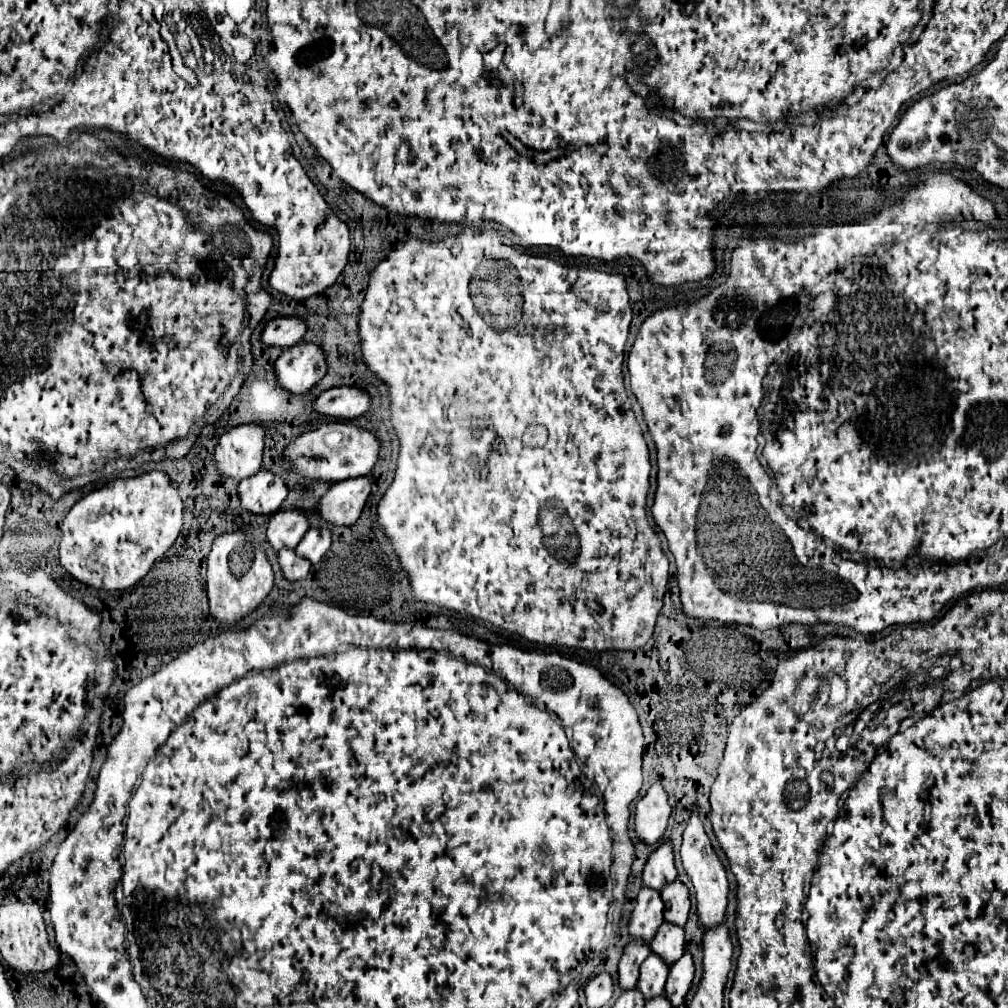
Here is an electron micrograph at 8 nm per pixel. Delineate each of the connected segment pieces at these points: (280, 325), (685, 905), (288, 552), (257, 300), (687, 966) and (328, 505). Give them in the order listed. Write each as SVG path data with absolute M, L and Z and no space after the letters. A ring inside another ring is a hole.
M275 317L267 323L263 331L263 343L275 345L275 347L291 347L293 343L299 343L307 331L307 325L299 317Z
M675 879L661 889L661 897L665 903L665 921L683 927L691 909L687 885L681 883L681 879Z
M283 547L279 551L279 565L283 569L283 575L289 579L289 581L297 581L297 579L303 579L307 577L309 569L311 569L311 561L299 557L295 553L295 549L289 549L289 547Z
M249 289L249 291L256 291L247 294L247 311L254 311L254 315L249 315L249 331L255 329L262 321L269 305L271 305L271 294L263 289ZM257 323L257 325L255 325Z
M685 951L679 961L675 961L669 967L669 977L665 983L665 997L673 1003L673 1007L679 1007L691 987L693 981L693 959L691 953Z
M369 475L335 483L319 501L319 513L335 525L353 525L371 493L373 479Z

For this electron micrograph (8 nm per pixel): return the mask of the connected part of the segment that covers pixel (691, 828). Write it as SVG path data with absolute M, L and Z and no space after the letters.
M693 805L691 809L691 819L687 823L687 829L683 833L683 845L681 845L681 859L683 859L683 867L687 869L693 887L695 887L695 899L697 899L697 909L699 909L699 921L703 929L715 927L717 923L721 923L725 919L725 907L727 907L727 875L725 875L725 867L721 863L721 859L717 857L717 853L711 847L711 841L705 833L703 821L699 819L699 809L697 805Z

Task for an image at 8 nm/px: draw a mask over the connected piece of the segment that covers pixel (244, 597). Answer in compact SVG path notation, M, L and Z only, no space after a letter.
M245 531L223 533L215 537L207 555L207 595L211 615L223 623L233 623L261 605L273 587L273 569L261 545L249 541Z

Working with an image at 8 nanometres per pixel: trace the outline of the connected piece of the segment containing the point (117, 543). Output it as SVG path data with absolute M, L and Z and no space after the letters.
M151 471L131 479L115 479L73 505L61 527L63 537L59 543L59 563L75 581L87 587L123 591L145 577L155 559L159 559L173 545L173 541L181 533L181 527L183 501L179 497L179 491L171 487L171 479L163 471Z

